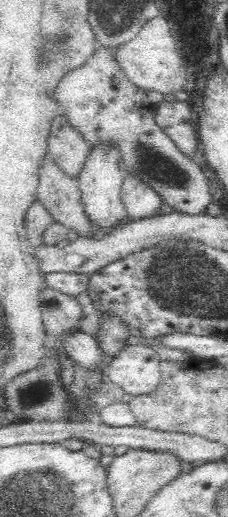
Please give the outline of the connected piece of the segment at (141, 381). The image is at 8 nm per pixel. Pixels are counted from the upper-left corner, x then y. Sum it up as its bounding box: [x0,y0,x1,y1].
[108,345,162,397]

